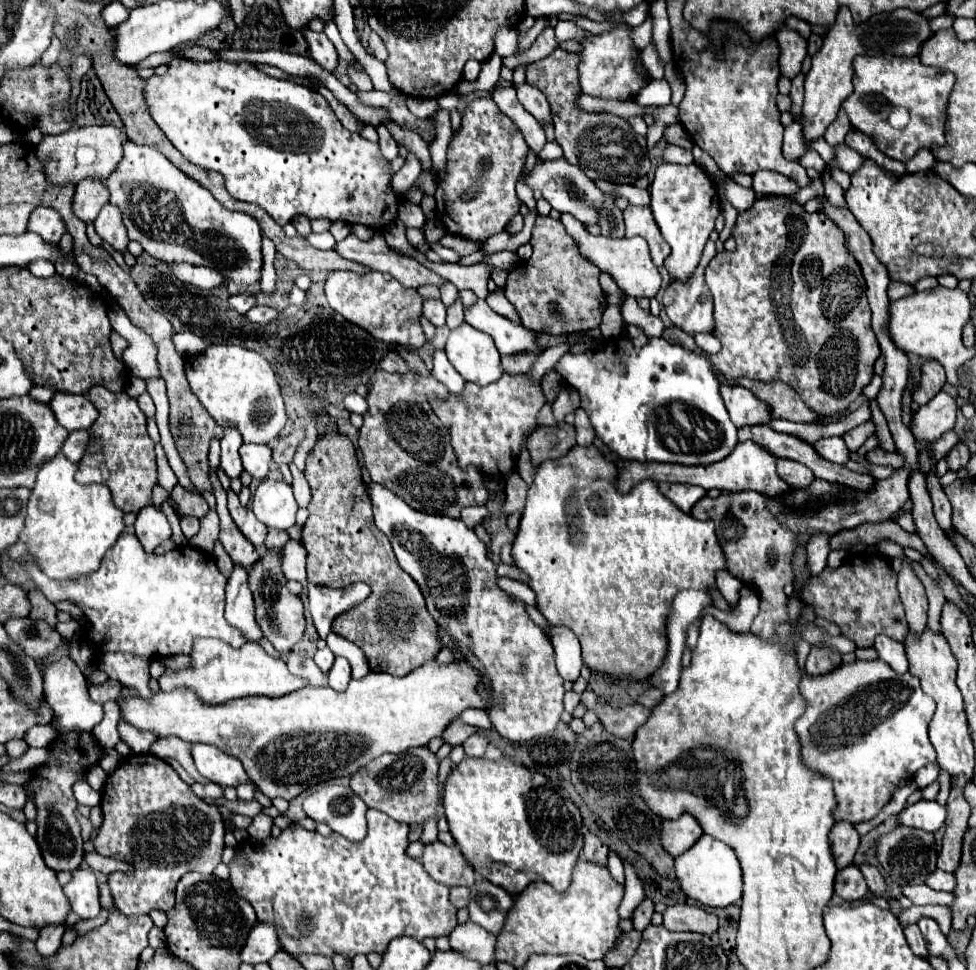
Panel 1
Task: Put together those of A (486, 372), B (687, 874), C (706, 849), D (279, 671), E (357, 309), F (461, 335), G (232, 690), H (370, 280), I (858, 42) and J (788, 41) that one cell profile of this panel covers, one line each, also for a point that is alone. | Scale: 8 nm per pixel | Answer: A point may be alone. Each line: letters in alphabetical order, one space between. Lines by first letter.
A F
B C
D G
E H
I
J

